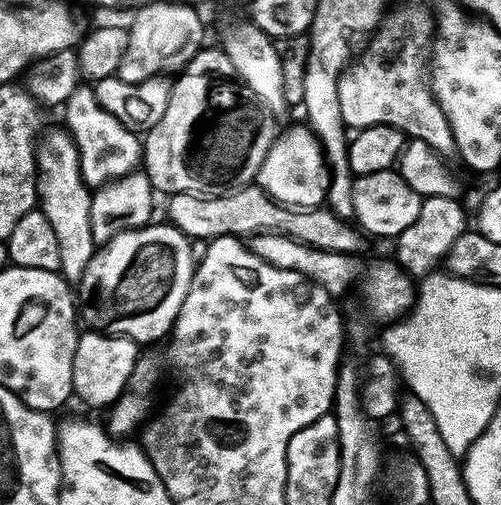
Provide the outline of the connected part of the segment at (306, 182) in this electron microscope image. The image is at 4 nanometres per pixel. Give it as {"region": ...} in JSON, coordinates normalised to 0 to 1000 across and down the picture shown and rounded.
{"region":[[[615,248],[575,251],[549,269],[537,301],[521,319],[509,360],[547,398],[569,410],[625,414],[649,396],[659,341],[637,277]]]}

